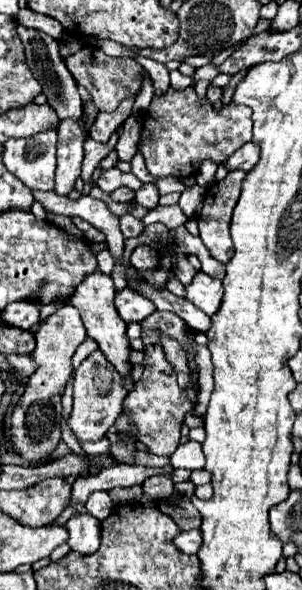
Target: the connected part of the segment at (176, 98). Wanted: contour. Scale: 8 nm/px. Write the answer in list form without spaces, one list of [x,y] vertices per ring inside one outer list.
[[[194,88],[168,90],[166,96],[154,98],[150,108],[142,114],[140,136],[146,168],[154,178],[186,178],[198,172],[204,158],[222,164],[234,150],[252,140],[252,110],[248,106],[230,102],[220,114],[216,114],[212,104],[198,98]]]

